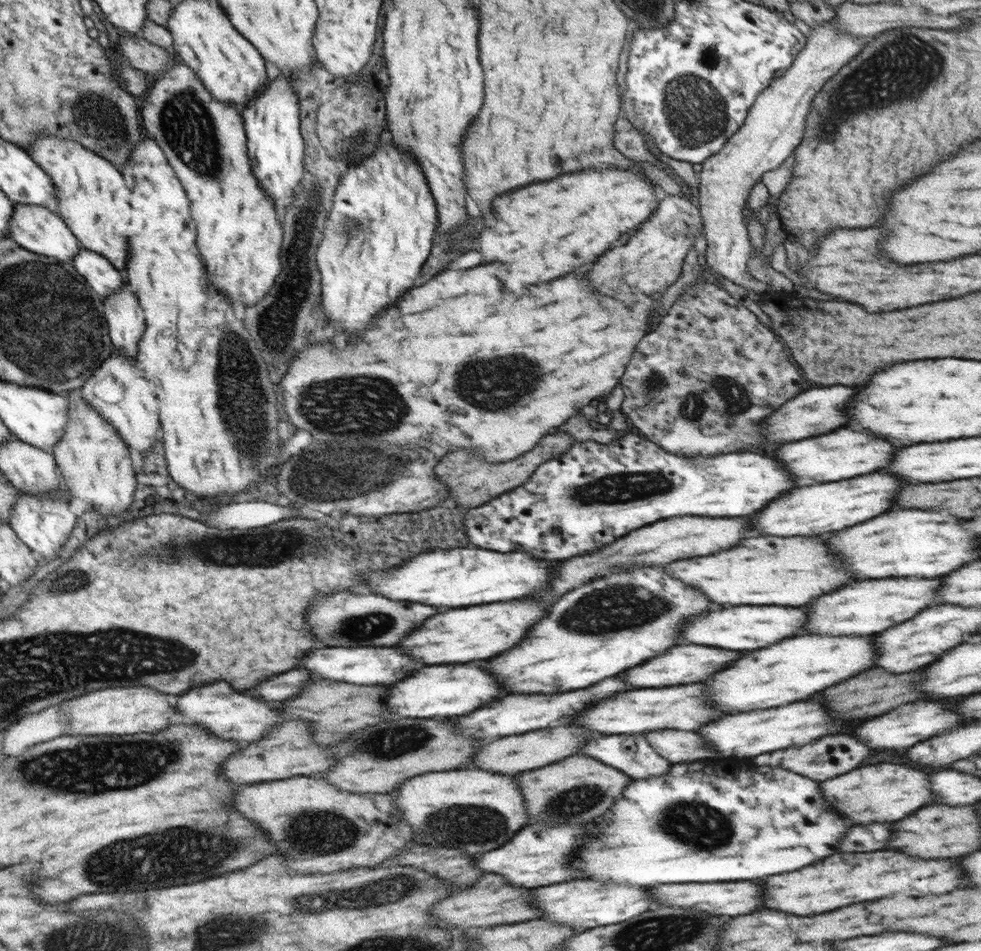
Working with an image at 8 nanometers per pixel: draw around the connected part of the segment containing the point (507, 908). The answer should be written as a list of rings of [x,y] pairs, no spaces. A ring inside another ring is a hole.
[[[484,873],[473,885],[461,887],[449,897],[434,903],[432,916],[460,928],[470,926],[496,926],[496,924],[521,923],[541,916],[542,911],[533,906],[533,892],[530,888],[512,886],[499,874]]]

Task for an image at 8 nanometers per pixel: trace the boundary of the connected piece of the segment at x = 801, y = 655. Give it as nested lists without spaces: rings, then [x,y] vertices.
[[[796,636],[746,652],[746,656],[742,654],[742,658],[734,660],[730,668],[726,666],[716,672],[714,680],[708,678],[704,686],[710,690],[710,702],[728,714],[784,706],[792,700],[806,700],[808,696],[834,686],[838,680],[854,676],[854,672],[868,670],[876,656],[874,644],[862,636]]]

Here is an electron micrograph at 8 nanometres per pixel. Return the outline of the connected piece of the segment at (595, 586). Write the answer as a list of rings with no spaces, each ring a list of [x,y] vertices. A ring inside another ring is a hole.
[[[664,564],[613,570],[605,576],[593,578],[580,588],[573,588],[551,603],[549,614],[546,613],[540,622],[535,622],[530,627],[530,632],[522,638],[518,646],[486,660],[486,666],[508,694],[556,694],[580,690],[604,678],[616,676],[630,666],[638,666],[676,646],[676,632],[690,616],[704,614],[716,608],[728,606],[716,606],[693,586],[672,578],[665,571]]]

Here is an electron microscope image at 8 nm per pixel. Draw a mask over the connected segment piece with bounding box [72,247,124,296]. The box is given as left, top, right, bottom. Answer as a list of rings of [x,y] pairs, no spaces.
[[[82,247],[72,263],[86,282],[102,296],[119,291],[123,285],[123,272],[114,268],[109,260],[97,252]]]

